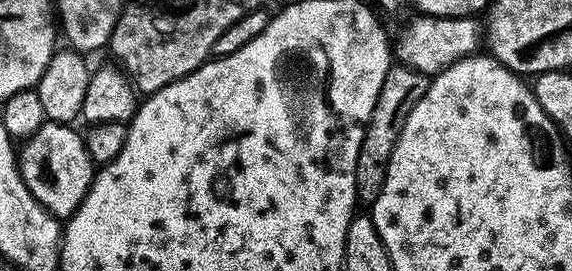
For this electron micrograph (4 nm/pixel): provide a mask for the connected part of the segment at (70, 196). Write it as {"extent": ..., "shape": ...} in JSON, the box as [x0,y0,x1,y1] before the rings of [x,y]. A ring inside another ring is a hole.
{"extent":[19,121,95,220],"shape":[[[46,121],[45,126],[39,128],[39,132],[35,132],[35,136],[19,150],[21,175],[27,188],[31,188],[35,200],[39,200],[41,206],[46,206],[58,220],[73,217],[93,187],[95,177],[95,167],[87,152],[85,139],[73,129],[72,125],[61,126],[58,122]]]}

